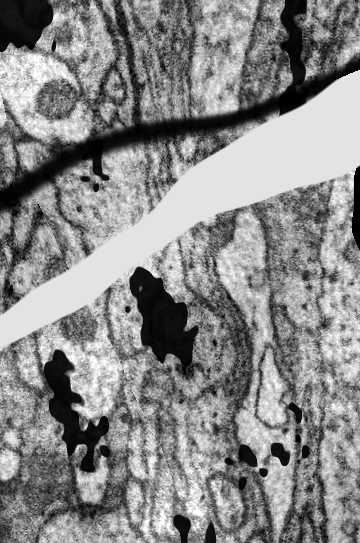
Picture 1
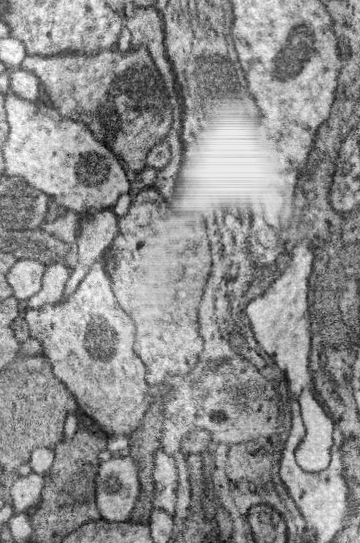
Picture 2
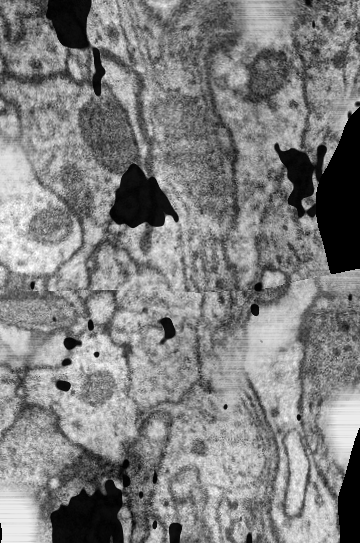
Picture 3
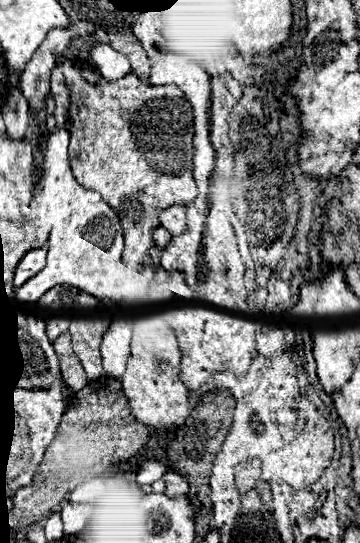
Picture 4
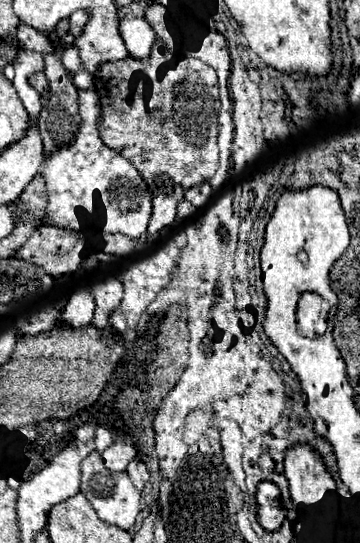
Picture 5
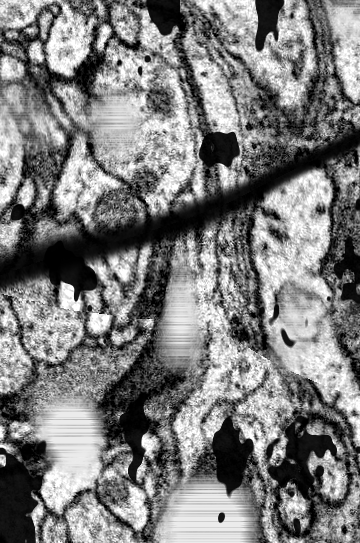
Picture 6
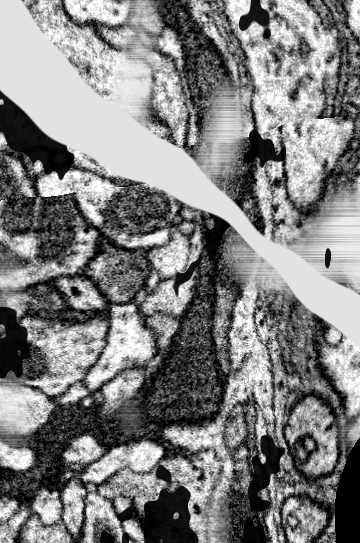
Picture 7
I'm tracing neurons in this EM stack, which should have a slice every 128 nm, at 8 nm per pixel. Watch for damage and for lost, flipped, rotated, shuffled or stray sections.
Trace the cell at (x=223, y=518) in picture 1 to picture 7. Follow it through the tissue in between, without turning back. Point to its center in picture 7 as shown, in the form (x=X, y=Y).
(x=300, y=520)

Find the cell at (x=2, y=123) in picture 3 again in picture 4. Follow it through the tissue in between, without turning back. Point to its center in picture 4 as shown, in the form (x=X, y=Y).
(x=58, y=88)

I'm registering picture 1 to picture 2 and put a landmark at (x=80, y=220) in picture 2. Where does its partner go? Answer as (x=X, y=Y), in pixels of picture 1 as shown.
(x=41, y=156)

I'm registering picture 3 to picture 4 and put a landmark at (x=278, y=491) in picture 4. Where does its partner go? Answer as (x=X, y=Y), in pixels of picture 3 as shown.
(x=218, y=496)

